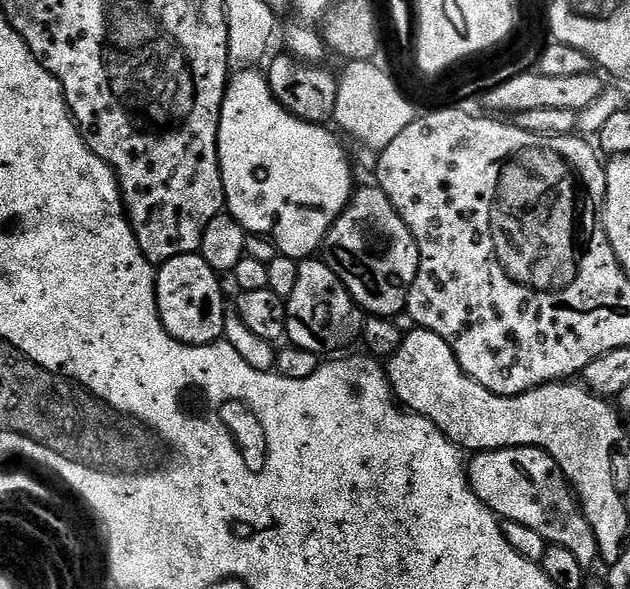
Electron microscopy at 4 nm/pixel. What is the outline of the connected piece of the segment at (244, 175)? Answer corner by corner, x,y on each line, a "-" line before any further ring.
257,69
238,70
225,87
217,130
225,206
228,214
238,219
248,234
272,239
278,252
288,259
300,261
316,256
331,225
353,197
353,171
345,160
340,141
329,129
328,126
308,123
291,114
278,99
273,98
268,78
262,72
260,75

